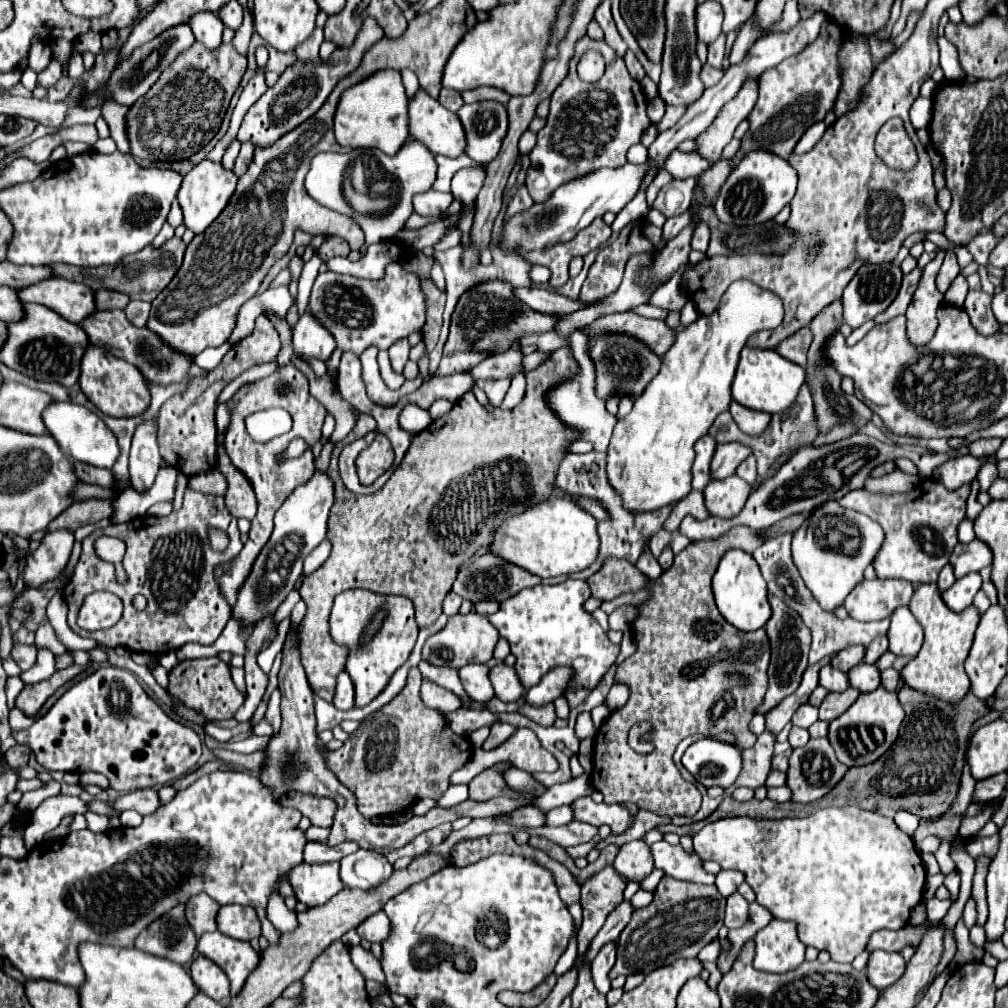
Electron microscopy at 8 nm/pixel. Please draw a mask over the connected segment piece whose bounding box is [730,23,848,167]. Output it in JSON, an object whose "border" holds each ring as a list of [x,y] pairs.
{"border":[[[822,23],[820,35],[814,43],[810,43],[802,53],[794,55],[792,61],[782,61],[780,65],[776,65],[776,67],[772,67],[760,75],[760,79],[758,79],[758,93],[760,95],[758,95],[758,101],[756,101],[752,113],[748,115],[750,127],[748,127],[746,135],[742,137],[742,145],[730,161],[732,167],[736,167],[744,155],[748,155],[750,151],[756,151],[756,149],[772,149],[772,153],[776,153],[778,157],[788,159],[792,155],[796,143],[804,135],[804,131],[808,127],[812,127],[814,123],[824,121],[826,113],[832,111],[834,101],[836,101],[838,91],[840,91],[840,85],[842,85],[842,69],[838,63],[838,51],[840,51],[840,41],[846,41],[846,37],[848,35],[844,31],[840,37],[840,31],[832,23]]]}

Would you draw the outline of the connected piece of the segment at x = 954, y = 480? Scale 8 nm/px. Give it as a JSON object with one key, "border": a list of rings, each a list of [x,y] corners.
{"border":[[[972,455],[958,457],[958,459],[952,459],[944,465],[940,465],[934,471],[934,477],[940,479],[946,489],[958,489],[962,483],[970,483],[976,477],[981,465],[982,463],[976,461]]]}

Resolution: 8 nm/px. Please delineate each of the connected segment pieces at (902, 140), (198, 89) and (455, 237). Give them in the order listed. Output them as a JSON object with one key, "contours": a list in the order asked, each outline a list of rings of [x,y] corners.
{"contours":[[[[890,119],[876,137],[878,157],[892,169],[912,169],[918,156],[908,133],[904,133],[904,123],[900,119]]],[[[198,41],[192,45],[192,49],[184,51],[174,65],[170,65],[160,81],[144,95],[140,101],[136,101],[128,111],[128,139],[132,147],[132,155],[146,159],[146,161],[182,161],[198,153],[206,143],[212,141],[212,137],[218,133],[222,119],[226,115],[226,109],[230,105],[230,99],[234,91],[240,85],[240,79],[246,71],[246,57],[240,57],[232,45],[220,45],[218,49],[210,51]]],[[[452,229],[452,233],[448,233],[448,237],[444,237],[444,241],[440,241],[440,245],[436,245],[436,251],[452,249],[458,243],[460,243],[460,229]]]]}

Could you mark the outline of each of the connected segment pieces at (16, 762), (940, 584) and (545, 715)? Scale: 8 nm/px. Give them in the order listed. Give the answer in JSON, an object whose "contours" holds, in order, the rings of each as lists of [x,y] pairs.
{"contours":[[[[14,745],[12,749],[8,749],[8,751],[4,753],[4,759],[6,759],[6,763],[8,763],[12,769],[26,767],[26,765],[28,765],[28,757],[30,757],[30,749],[28,749],[28,747],[22,747],[22,745]]],[[[946,565],[942,571],[940,571],[940,577],[938,577],[938,581],[936,581],[936,587],[938,587],[938,593],[942,595],[946,589],[950,589],[952,585],[954,585],[954,573],[952,573],[952,567],[950,565]]],[[[524,703],[516,713],[526,715],[528,719],[540,723],[540,725],[552,725],[556,721],[556,713],[554,713],[554,703],[546,703],[542,707],[534,707],[530,703]]]]}

